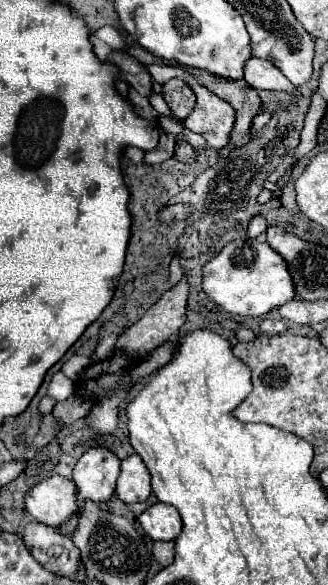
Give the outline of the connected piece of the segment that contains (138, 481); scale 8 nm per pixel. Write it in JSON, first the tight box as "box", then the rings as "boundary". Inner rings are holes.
{"box":[116,454,152,504],"boundary":[[[132,454],[122,460],[122,474],[118,478],[116,496],[126,504],[144,502],[152,492],[150,480],[152,480],[152,476],[150,476],[144,460],[138,454]]]}

